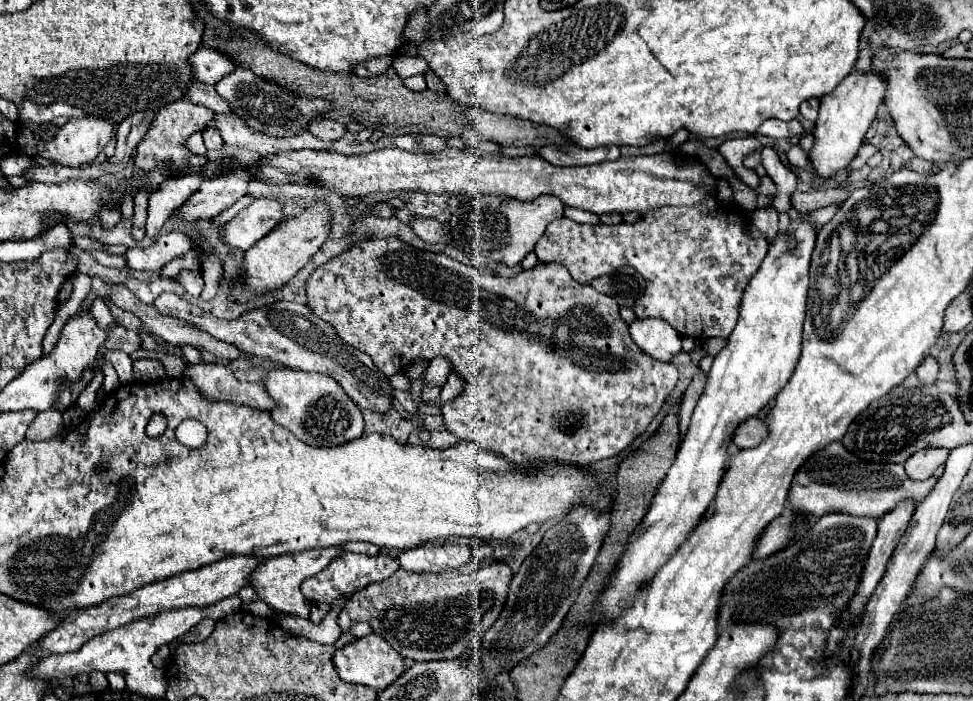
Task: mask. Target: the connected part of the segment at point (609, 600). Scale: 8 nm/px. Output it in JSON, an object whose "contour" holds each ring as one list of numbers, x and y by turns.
{"contour":[[802,214,798,220,790,222,786,232,778,232,770,242,760,270,752,276,742,294,736,328,728,336,722,352,714,358,704,394,696,404,692,424,668,478,664,478,656,498,652,500,652,510,648,510,644,526,640,526,640,530,636,530,630,538,618,568,612,572,606,590,600,594,596,622,606,616,620,614,624,600,632,598,644,580,656,574,656,570,676,552,676,546,680,546,680,542,690,534,692,526,700,522,698,518,716,496,724,474,724,462,728,460,726,448,732,442,736,426,744,422,744,418,756,416,792,376,802,346,802,322,808,300,808,268,816,242,816,230,816,224]]}

